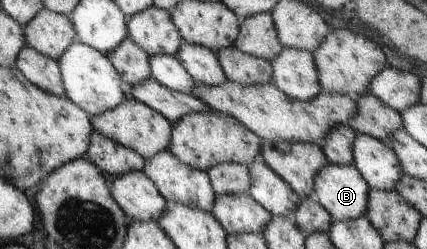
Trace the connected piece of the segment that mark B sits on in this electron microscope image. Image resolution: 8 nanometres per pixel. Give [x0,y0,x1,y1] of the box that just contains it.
[312,161,370,220]

